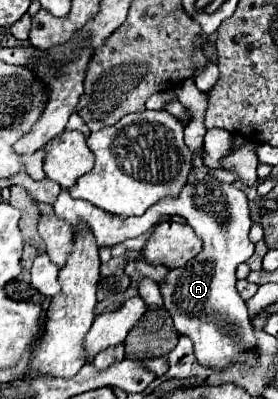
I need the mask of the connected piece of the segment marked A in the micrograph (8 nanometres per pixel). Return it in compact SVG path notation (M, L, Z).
M194 167L188 175L188 183L178 197L164 197L142 217L128 217L126 221L118 219L116 215L110 215L86 201L72 199L68 189L62 189L60 197L56 199L54 213L58 217L64 217L72 227L86 223L100 247L112 247L116 243L124 243L126 239L138 237L150 231L168 215L182 215L194 227L196 235L204 241L204 249L186 267L168 271L168 277L158 283L164 297L164 307L172 315L178 333L194 341L194 353L200 365L222 371L234 363L246 363L250 367L258 363L258 355L254 351L254 327L248 317L246 301L236 291L236 267L248 261L254 253L254 243L248 239L252 225L248 199L236 185L218 181L206 167Z

